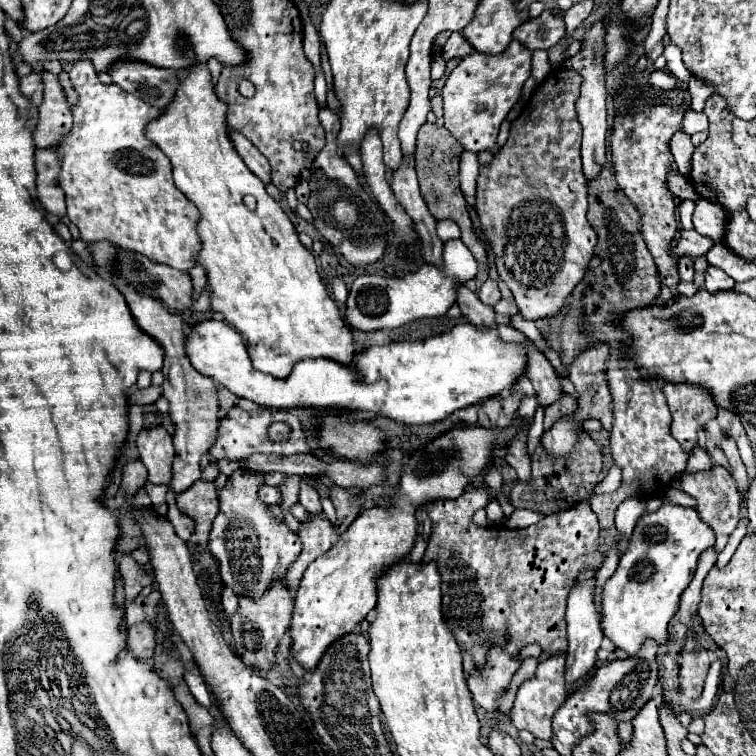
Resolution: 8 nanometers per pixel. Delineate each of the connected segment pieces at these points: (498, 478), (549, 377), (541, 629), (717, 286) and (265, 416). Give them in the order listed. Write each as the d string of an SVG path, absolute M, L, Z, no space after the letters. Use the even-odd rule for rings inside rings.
M490 468L484 476L484 482L493 491L500 492L503 485L503 477L496 468Z
M536 348L528 350L528 378L534 384L540 406L546 408L562 398L564 390L560 386L560 380L556 376L552 364Z
M470 486L460 498L432 500L426 504L426 512L432 518L432 534L424 560L436 560L442 574L442 612L448 628L454 632L460 648L472 652L476 666L484 666L484 654L494 644L502 644L510 654L532 642L538 642L542 650L550 654L566 652L564 614L568 590L574 586L576 576L582 570L590 566L598 568L604 560L604 554L598 550L598 516L588 502L580 502L570 510L544 516L540 524L527 528L480 528L470 522L470 514L486 508L489 502L490 497L484 489Z
M708 266L706 270L706 290L708 292L720 292L720 290L732 290L734 288L734 280L716 266Z
M234 406L228 410L226 418L220 422L220 428L218 428L218 440L216 444L212 444L210 448L210 456L214 460L222 460L222 458L228 458L228 460L242 460L254 452L276 452L276 454L306 454L308 452L308 444L306 444L306 438L304 438L304 432L300 430L300 420L298 416L286 412L286 410L268 410L268 408L260 408L260 410L254 410L250 414L244 416L244 410ZM274 422L286 422L290 424L292 432L290 432L290 438L286 440L280 440L280 442L274 442L268 438L268 428L270 424Z

